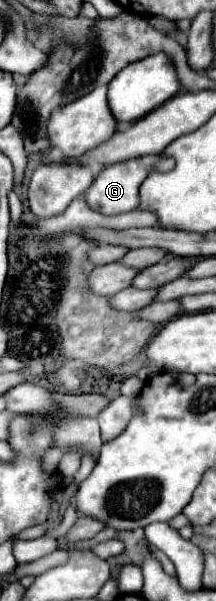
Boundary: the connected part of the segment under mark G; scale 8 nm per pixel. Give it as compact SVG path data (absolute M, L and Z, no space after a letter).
M155 154L155 156L141 156L141 158L127 160L127 162L111 164L111 166L107 166L99 172L99 176L93 180L93 184L83 194L83 198L87 200L87 204L91 208L95 208L95 212L101 212L101 214L131 212L139 204L139 186L153 168L157 168L161 172L167 172L167 170L173 168L173 160L171 158L161 158L159 154Z

